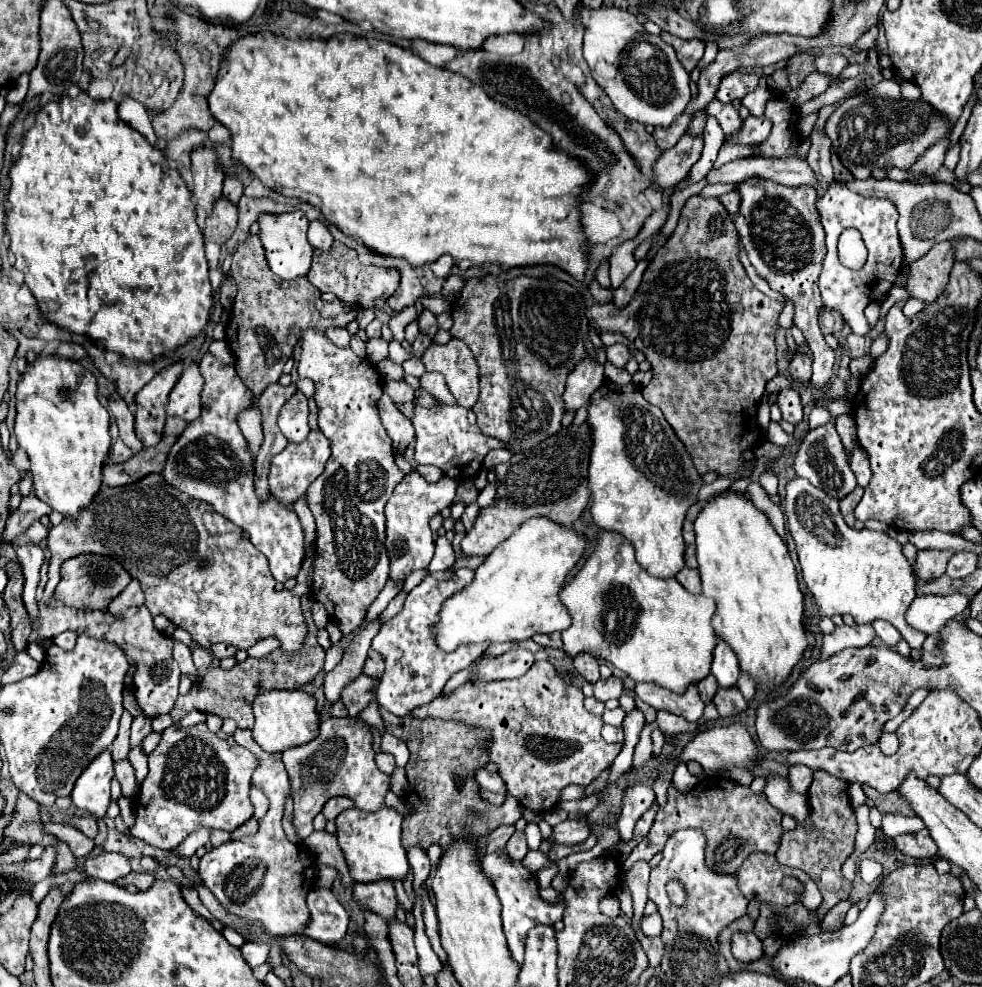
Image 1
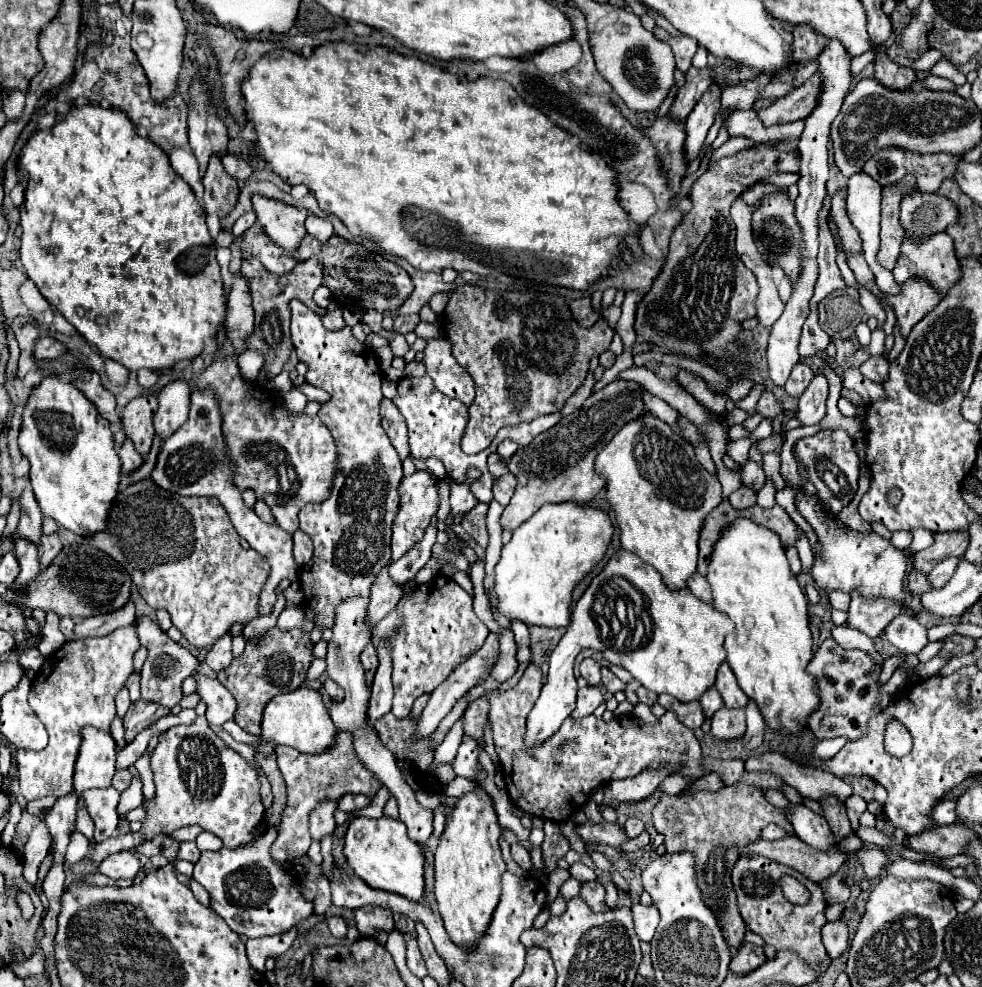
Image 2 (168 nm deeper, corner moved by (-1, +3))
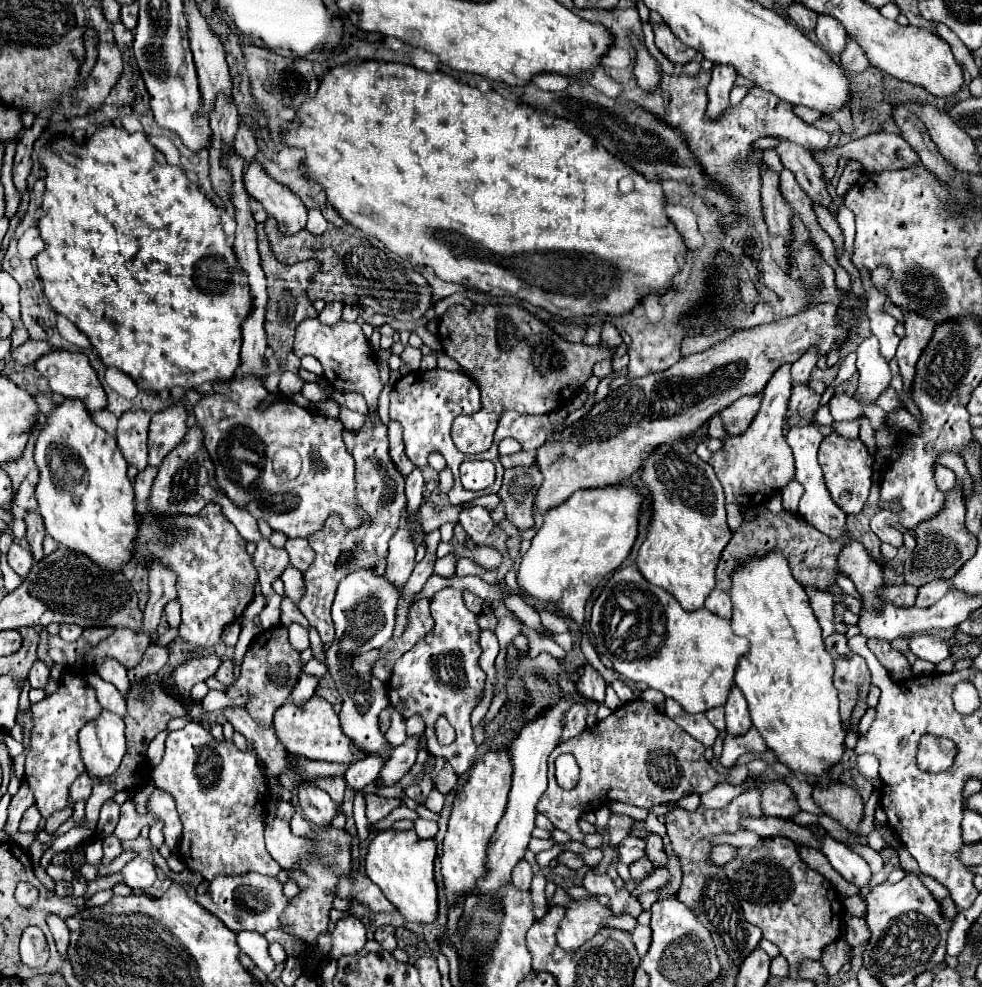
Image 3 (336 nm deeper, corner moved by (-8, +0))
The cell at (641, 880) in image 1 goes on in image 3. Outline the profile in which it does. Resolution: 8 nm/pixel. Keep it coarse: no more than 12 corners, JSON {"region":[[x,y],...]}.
{"region":[[650,812],[644,821],[635,821],[630,833],[646,828],[661,837],[666,835],[665,824]]}

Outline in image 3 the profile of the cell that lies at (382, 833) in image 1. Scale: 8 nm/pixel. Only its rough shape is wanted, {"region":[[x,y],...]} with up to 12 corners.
{"region":[[387,829],[365,873],[407,921],[433,923],[435,839]]}

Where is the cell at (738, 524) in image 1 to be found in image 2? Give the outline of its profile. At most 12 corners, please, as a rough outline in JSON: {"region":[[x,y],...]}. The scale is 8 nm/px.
{"region":[[736,520],[706,578],[736,624],[716,690],[800,734],[820,706],[808,602],[772,530]]}

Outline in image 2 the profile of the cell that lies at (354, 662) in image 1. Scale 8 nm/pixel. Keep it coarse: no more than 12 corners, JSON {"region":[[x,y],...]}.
{"region":[[388,566],[370,588],[368,622],[376,624],[390,614],[404,596]]}

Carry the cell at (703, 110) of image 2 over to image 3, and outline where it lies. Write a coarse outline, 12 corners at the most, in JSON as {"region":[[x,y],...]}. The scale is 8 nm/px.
{"region":[[715,65],[707,87],[705,119],[719,119],[729,107],[729,91],[737,73]]}

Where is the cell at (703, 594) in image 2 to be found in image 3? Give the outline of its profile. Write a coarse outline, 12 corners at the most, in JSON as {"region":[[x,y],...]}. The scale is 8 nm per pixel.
{"region":[[719,589],[711,591],[705,607],[731,619],[731,599]]}

